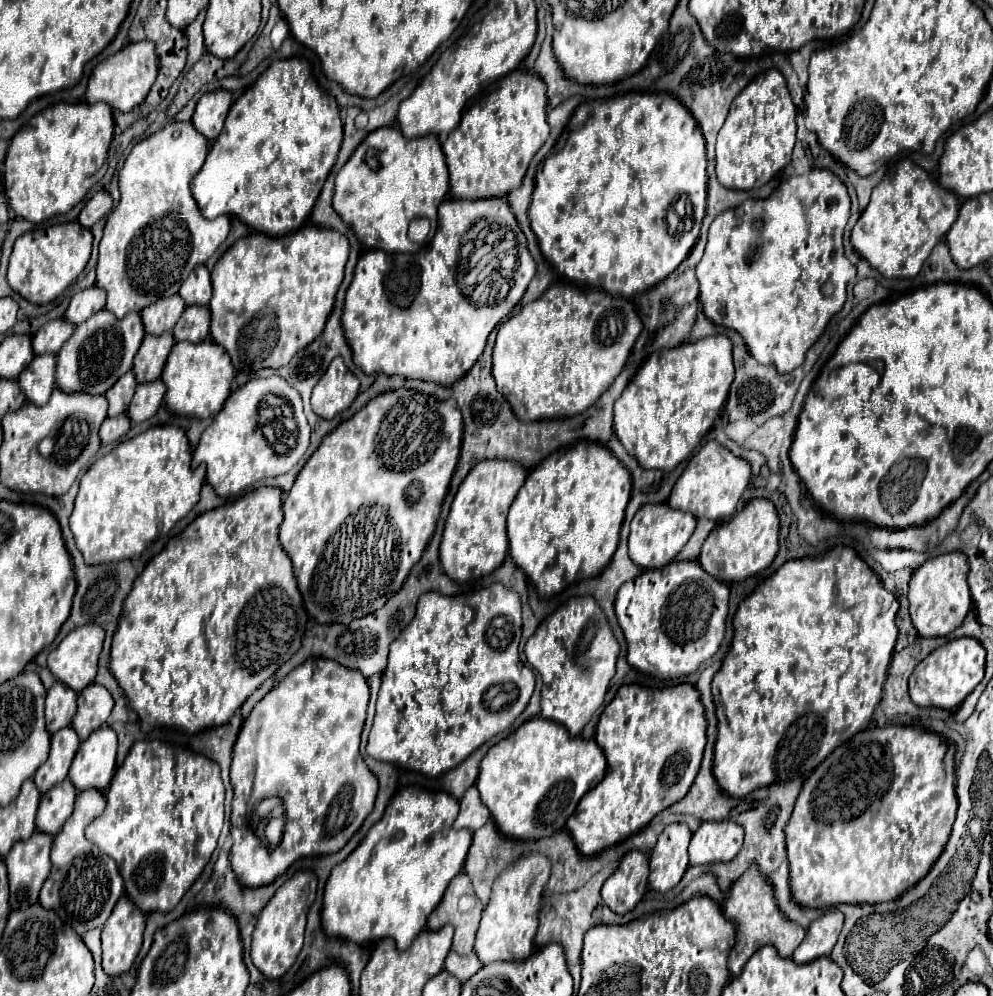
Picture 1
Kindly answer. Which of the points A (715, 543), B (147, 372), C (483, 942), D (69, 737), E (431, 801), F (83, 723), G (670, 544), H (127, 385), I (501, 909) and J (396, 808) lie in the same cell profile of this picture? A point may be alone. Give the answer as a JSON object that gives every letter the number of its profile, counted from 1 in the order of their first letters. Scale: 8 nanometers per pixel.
{"A":1,"B":2,"C":3,"D":4,"E":5,"F":6,"G":7,"H":8,"I":3,"J":5}

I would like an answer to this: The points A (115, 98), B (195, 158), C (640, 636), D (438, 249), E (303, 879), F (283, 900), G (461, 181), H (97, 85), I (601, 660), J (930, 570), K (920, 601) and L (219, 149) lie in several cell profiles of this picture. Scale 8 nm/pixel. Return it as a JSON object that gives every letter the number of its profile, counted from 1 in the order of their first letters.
{"A":1,"B":2,"C":3,"D":4,"E":5,"F":5,"G":6,"H":1,"I":7,"J":8,"K":8,"L":9}

